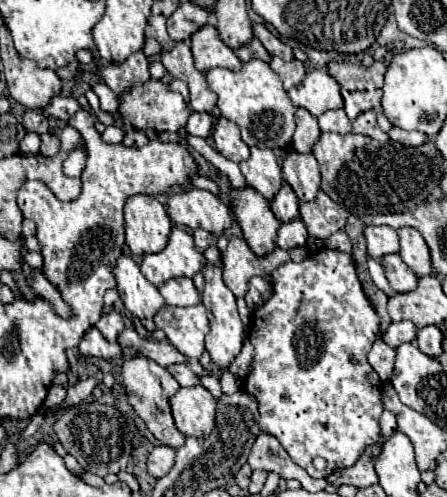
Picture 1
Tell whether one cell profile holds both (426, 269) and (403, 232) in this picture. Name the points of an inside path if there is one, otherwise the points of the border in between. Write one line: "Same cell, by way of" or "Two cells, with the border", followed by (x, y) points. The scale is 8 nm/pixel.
Same cell, by way of (420, 258), (410, 250)

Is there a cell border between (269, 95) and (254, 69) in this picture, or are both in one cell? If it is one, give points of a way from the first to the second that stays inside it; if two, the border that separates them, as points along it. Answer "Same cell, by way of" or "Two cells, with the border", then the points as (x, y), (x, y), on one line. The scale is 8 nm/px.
Same cell, by way of (267, 93)

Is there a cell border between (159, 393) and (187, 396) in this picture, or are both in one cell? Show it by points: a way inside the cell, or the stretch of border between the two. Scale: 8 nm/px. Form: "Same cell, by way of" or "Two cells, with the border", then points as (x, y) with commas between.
Two cells, with the border (181, 387), (174, 396), (171, 396), (170, 405), (178, 431), (187, 438)

